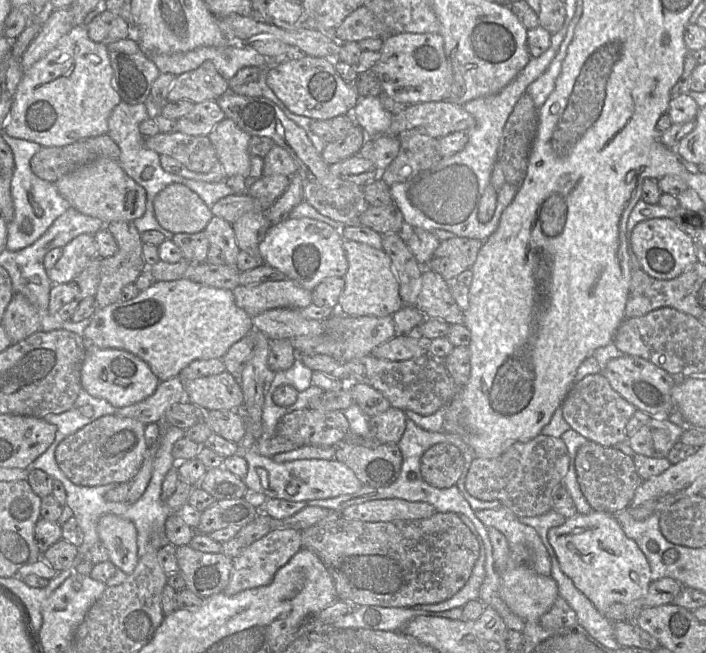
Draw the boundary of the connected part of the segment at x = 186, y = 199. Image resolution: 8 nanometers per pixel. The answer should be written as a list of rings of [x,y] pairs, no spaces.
[[[181,183],[162,189],[153,201],[155,217],[172,234],[203,231],[213,217],[197,193]]]

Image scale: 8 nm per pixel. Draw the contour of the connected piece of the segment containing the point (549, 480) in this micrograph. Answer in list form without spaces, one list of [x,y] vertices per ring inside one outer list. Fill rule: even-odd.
[[[542,433],[527,442],[516,442],[497,458],[474,458],[465,479],[468,493],[482,501],[497,500],[516,516],[539,516],[552,509],[552,495],[565,477],[569,454],[560,437]]]

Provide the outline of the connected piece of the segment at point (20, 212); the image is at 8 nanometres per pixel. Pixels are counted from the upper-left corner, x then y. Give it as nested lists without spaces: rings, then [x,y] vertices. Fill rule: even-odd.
[[[2,132],[5,142],[10,146],[14,155],[14,173],[11,181],[11,195],[14,204],[14,219],[7,223],[6,249],[18,251],[33,244],[39,239],[50,225],[70,207],[70,203],[58,191],[55,182],[50,182],[36,176],[30,167],[30,160],[42,146],[36,142],[25,139],[14,138]],[[29,219],[32,231],[24,233],[21,230],[22,222]]]

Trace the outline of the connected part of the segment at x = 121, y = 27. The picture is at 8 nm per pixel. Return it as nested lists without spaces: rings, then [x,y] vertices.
[[[107,9],[93,18],[85,27],[92,41],[104,45],[127,38],[132,34],[129,24]]]

